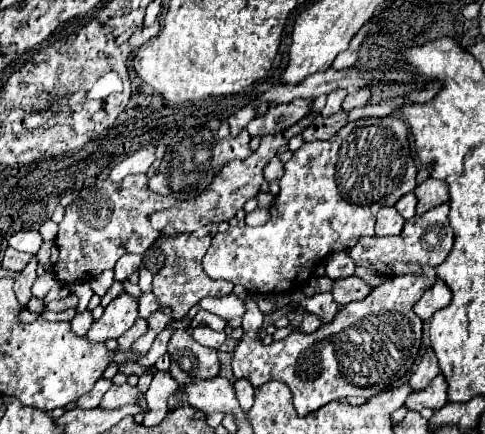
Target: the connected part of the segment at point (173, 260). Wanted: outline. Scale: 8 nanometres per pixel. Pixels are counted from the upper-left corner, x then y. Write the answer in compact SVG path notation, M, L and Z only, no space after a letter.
M208 223L208 225L204 225L204 227L200 227L198 231L192 231L192 233L160 235L152 243L152 247L148 247L148 251L144 253L144 261L142 261L144 267L146 267L148 257L150 257L152 251L160 251L164 255L162 267L154 273L152 293L156 295L160 307L170 307L176 317L186 317L190 307L196 305L202 297L208 297L208 295L210 297L224 297L224 295L230 295L232 289L234 289L234 285L230 281L214 281L202 269L204 249L210 247L210 241L216 233L218 233L218 225Z

